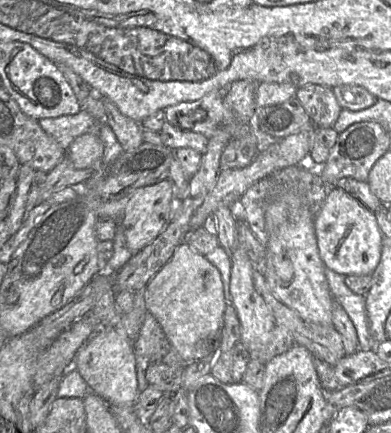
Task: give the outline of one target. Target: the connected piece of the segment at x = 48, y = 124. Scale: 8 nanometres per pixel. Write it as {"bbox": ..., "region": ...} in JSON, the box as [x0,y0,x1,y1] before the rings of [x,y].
{"bbox":[37,110,101,150],"region":[[[80,110],[74,115],[43,118],[37,121],[40,127],[64,150],[67,150],[72,141],[82,134],[99,135],[101,125],[85,110]]]}

